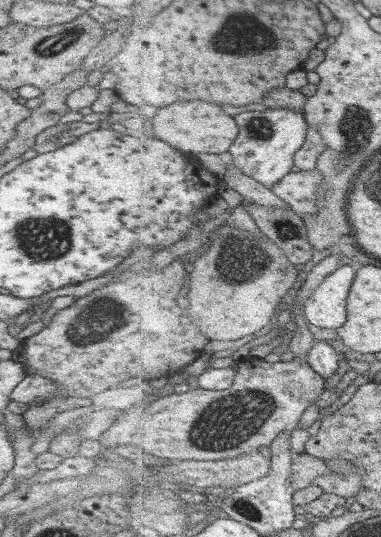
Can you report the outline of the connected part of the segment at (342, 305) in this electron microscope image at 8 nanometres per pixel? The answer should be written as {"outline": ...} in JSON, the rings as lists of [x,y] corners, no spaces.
{"outline":[[[342,266],[328,275],[305,302],[305,316],[314,330],[338,329],[348,321],[348,293],[356,269]]]}

